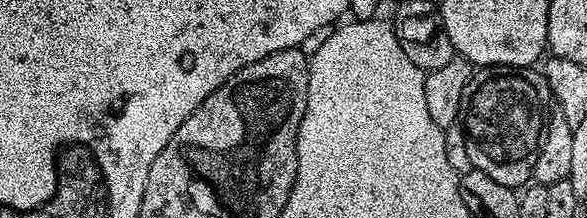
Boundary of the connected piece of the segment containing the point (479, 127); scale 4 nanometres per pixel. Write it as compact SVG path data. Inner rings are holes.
M488 67L475 70L464 89L460 116L460 126L466 132L468 140L471 168L488 173L492 181L500 181L500 185L505 187L518 189L529 184L534 174L536 157L540 157L542 137L546 134L548 108L551 103L550 86L546 83L545 74L541 70L534 67L517 69Z

